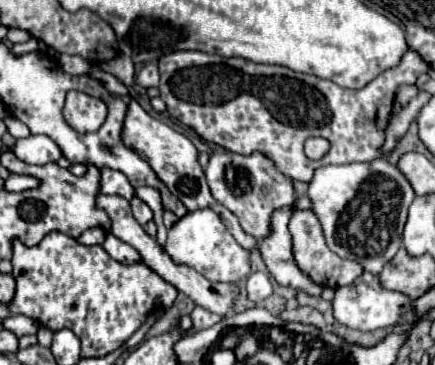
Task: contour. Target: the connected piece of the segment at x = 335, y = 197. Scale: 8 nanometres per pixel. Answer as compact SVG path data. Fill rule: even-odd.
M376 159L372 163L326 165L316 169L308 197L312 211L322 223L328 247L336 255L360 263L364 271L378 275L402 245L408 209L416 193L412 193L412 185L408 185L400 169L386 159Z

